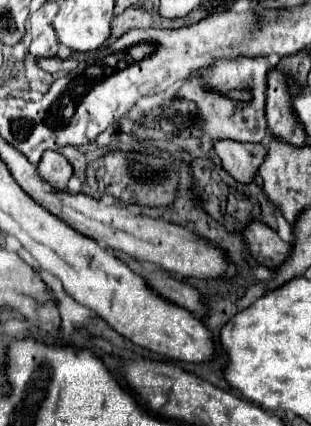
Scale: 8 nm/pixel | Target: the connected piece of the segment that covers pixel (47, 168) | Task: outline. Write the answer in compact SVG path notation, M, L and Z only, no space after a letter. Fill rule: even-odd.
M46 151L38 163L38 173L48 181L50 185L56 185L56 189L64 191L68 185L68 179L72 177L72 165L64 155L58 151Z

